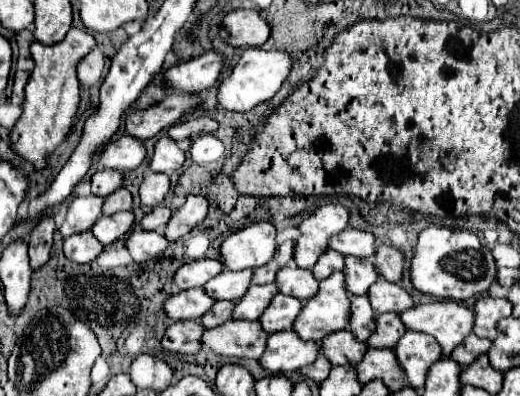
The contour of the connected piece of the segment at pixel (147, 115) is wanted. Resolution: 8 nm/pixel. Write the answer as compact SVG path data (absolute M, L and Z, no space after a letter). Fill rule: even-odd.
M171 93L147 109L133 109L125 119L125 133L141 141L151 139L159 131L175 125L183 117L187 107L193 107L193 105L197 107L199 103L201 103L201 97L197 95Z

